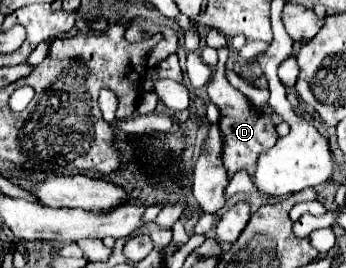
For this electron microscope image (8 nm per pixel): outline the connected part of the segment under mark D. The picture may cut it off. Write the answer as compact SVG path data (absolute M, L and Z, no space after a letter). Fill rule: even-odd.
M216 66L210 82L206 84L206 92L208 92L210 102L214 102L220 108L220 132L222 132L224 144L226 144L222 158L228 168L228 176L232 176L236 170L248 170L248 174L254 174L258 154L272 148L278 138L272 120L266 114L258 112L240 90L232 88L228 84L222 66Z

